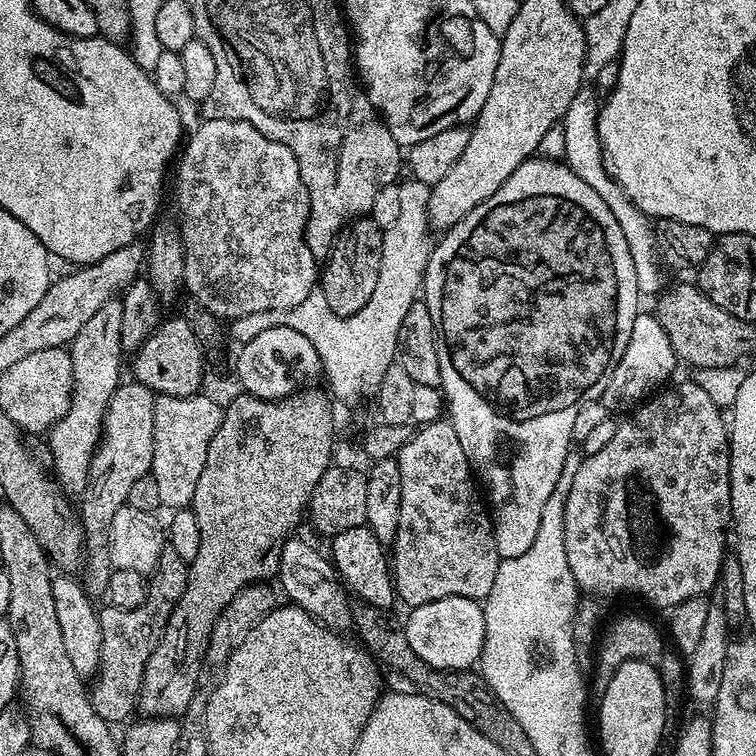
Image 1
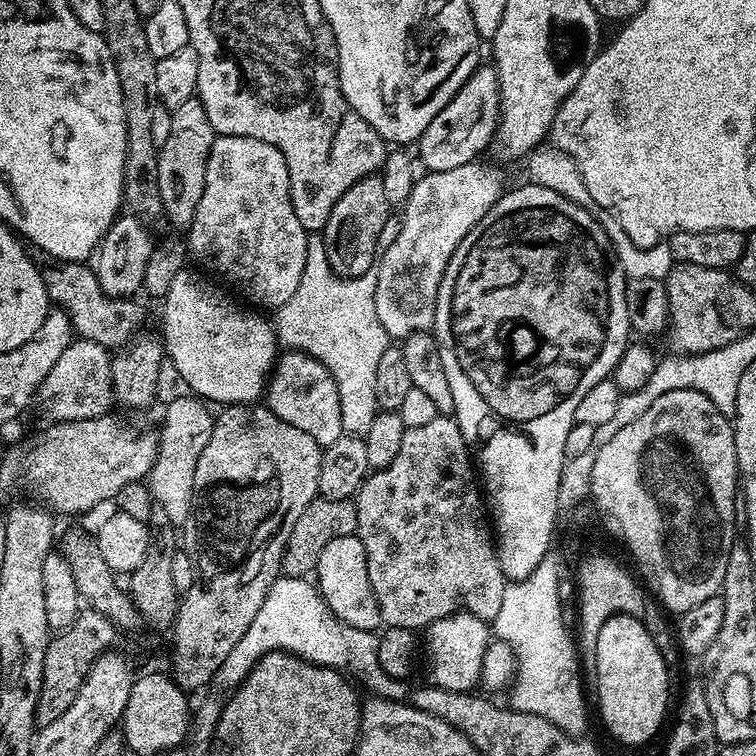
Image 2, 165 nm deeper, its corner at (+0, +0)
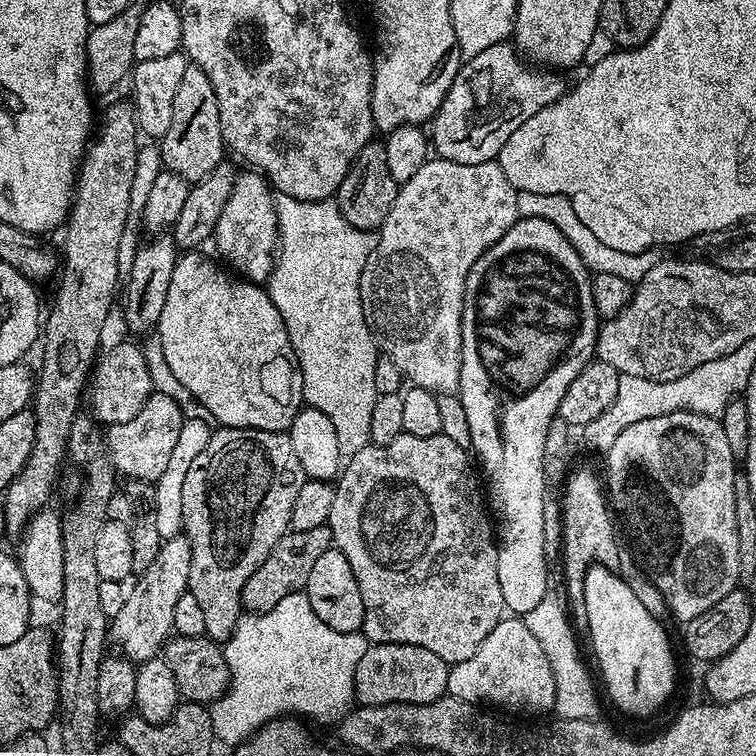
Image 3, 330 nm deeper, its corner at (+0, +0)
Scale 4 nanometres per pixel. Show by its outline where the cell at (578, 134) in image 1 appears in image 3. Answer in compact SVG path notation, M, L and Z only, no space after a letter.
M522 191L516 196L516 211L521 217L538 217L558 226L558 230L561 230L563 236L578 250L584 264L593 273L615 274L618 278L637 284L662 259L659 249L648 249L638 254L626 254L625 251L611 249L606 242L599 240L583 225L574 211L573 204L564 195L532 194L529 191Z

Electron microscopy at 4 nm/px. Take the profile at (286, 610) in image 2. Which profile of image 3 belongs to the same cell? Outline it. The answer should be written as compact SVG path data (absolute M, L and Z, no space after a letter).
M304 592L289 594L269 612L241 615L236 631L222 644L232 681L227 692L210 705L215 739L220 744L235 746L247 740L262 725L281 718L303 718L305 721L317 720L320 724L339 725L354 707L354 674L368 646L367 638L360 632L330 630L330 626L314 614Z

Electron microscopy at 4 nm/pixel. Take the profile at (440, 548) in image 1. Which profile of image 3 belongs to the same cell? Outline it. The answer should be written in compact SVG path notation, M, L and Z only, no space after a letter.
M403 431L398 438L394 438L394 442L369 443L368 447L358 450L358 454L347 457L334 484L333 506L330 507L326 527L332 531L334 547L342 554L346 554L346 562L350 562L350 570L354 570L354 578L358 582L358 590L362 593L364 607L362 634L369 644L426 646L426 650L438 654L438 658L442 658L451 666L474 658L478 646L482 646L482 641L486 639L486 634L490 634L490 630L494 630L494 626L498 626L498 622L505 619L506 609L502 598L502 585L498 582L498 554L496 553L498 540L494 535L494 524L490 519L489 509L486 507L486 496L482 491L481 481L480 484L476 481L476 472L472 469L473 461L470 456L470 461L468 461L468 456L466 449L450 442L450 438L445 436L418 438L414 434Z

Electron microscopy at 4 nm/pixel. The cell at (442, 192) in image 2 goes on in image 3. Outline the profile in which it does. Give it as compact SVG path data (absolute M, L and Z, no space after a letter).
M430 158L406 183L396 189L394 206L378 229L378 246L360 275L360 301L368 328L379 351L398 366L409 385L437 394L452 394L460 386L462 366L462 306L466 278L482 254L518 218L517 190L506 182L499 163L459 164Z

